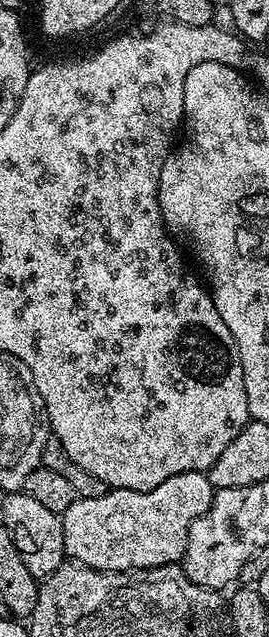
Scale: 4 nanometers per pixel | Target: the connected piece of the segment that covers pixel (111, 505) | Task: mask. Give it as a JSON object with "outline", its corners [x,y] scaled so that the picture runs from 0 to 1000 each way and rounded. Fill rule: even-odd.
{"outline":[[[717,739],[714,743],[654,743],[654,749],[625,749],[625,755],[595,755],[580,768],[546,771],[494,771],[491,768],[401,768],[387,780],[342,780],[338,783],[279,782],[268,793],[253,793],[245,804],[230,807],[230,829],[238,830],[238,862],[249,873],[279,884],[305,884],[320,890],[338,890],[361,896],[517,896],[520,893],[565,893],[569,890],[606,890],[628,884],[658,885],[691,868],[699,856],[699,830],[729,812],[743,812],[788,793],[796,785],[799,765],[781,758],[781,747],[762,739]]]}

